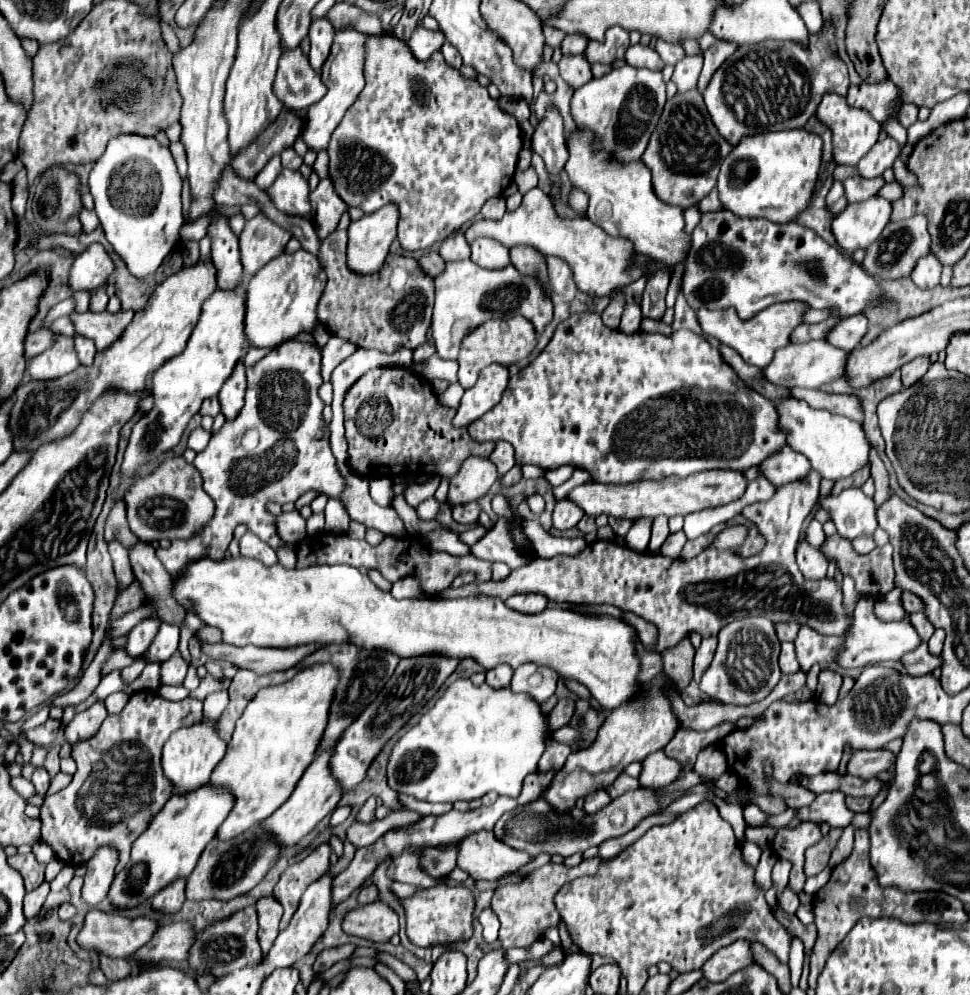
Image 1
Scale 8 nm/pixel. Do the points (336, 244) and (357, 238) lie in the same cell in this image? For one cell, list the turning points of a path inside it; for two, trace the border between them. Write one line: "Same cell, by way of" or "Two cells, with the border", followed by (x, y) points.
Two cells, with the border (351, 222), (347, 231), (348, 241), (346, 250), (346, 266), (350, 269), (350, 272), (364, 276), (375, 274), (382, 269), (389, 253)

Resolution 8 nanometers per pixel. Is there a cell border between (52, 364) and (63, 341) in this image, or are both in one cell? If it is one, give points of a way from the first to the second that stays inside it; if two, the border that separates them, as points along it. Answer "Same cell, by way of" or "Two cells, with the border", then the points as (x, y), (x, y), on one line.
Same cell, by way of (59, 353)

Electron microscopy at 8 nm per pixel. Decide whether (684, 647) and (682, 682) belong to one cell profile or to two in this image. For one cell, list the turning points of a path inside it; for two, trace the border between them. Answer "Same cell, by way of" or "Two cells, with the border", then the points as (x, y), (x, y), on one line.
Same cell, by way of (682, 665)

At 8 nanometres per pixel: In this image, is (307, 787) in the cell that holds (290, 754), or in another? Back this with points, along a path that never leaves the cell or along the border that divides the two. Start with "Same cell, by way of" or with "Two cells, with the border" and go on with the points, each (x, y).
Two cells, with the border (261, 823), (272, 816), (290, 798), (300, 778), (304, 775), (306, 768), (316, 757), (318, 750)

